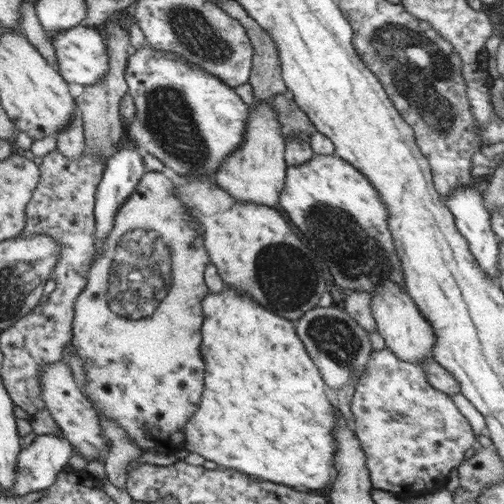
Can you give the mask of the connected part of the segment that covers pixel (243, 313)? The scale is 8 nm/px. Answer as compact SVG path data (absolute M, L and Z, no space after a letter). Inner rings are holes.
M225 286L224 290L210 292L210 298L206 298L206 346L202 346L201 354L206 354L205 376L206 376L206 398L202 398L198 414L194 414L194 422L190 422L190 430L186 430L186 448L203 456L206 461L214 462L219 468L234 470L236 473L246 474L252 479L264 482L274 482L291 489L306 488L313 492L315 490L332 489L331 485L337 476L334 464L336 454L336 440L334 440L334 428L336 428L336 412L330 400L326 398L326 383L320 375L318 367L312 362L305 350L303 342L296 336L296 330L290 320L270 313L256 299L250 298L248 294L238 294L238 290Z

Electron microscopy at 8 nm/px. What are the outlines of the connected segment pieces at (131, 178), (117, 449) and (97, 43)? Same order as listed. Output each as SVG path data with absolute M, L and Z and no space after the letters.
M132 141L126 142L126 146L122 146L112 158L108 158L105 163L104 176L101 178L100 188L98 188L96 196L97 230L95 237L97 240L95 246L97 250L104 246L104 240L112 232L114 216L116 216L118 208L128 201L130 194L135 191L136 184L140 182L147 171L144 160L138 153L138 146Z
M95 404L94 408L98 411L101 426L110 447L109 457L104 462L105 476L116 488L124 490L127 484L127 465L134 458L142 455L145 449L134 445L127 438L128 435L125 434L123 428L106 419Z
M83 24L62 30L50 39L57 52L58 71L67 83L75 82L83 86L94 86L102 82L109 72L109 43L106 37L97 29L86 27Z

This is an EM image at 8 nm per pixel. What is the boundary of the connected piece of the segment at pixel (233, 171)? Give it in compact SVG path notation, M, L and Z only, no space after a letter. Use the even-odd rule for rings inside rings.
M256 100L255 106L249 108L248 128L245 132L244 142L236 153L226 157L214 178L218 186L233 195L238 204L248 202L278 208L287 170L285 138L282 136L281 128L272 102Z

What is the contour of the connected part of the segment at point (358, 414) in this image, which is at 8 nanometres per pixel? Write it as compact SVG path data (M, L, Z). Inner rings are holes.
M384 347L382 350L374 350L368 356L368 364L366 368L362 370L362 376L358 378L356 382L354 399L350 404L350 409L354 413L354 419L356 422L355 436L359 441L360 447L366 454L365 468L369 471L369 478L373 488L385 490L386 492L392 492L392 494L402 494L402 492L414 491L418 492L434 492L445 488L445 483L449 480L449 475L452 469L457 468L465 456L468 456L472 451L472 445L477 442L476 436L466 418L459 412L456 404L452 401L452 398L448 394L440 390L436 390L426 377L426 371L422 369L422 366L404 362L398 358L396 354L392 352L388 347Z

